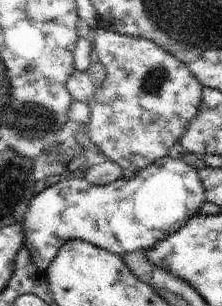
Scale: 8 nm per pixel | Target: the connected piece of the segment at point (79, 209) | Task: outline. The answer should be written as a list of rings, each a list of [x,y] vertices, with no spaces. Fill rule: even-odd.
[[[168,154],[143,170],[126,173],[108,185],[96,185],[85,177],[71,178],[68,175],[66,179],[49,185],[31,199],[21,220],[24,224],[24,245],[30,248],[32,261],[45,272],[62,244],[71,239],[90,242],[123,257],[135,250],[150,249],[155,243],[160,243],[160,240],[177,232],[187,220],[198,213],[206,201],[205,189],[197,170],[185,164],[181,158],[171,158]]]

